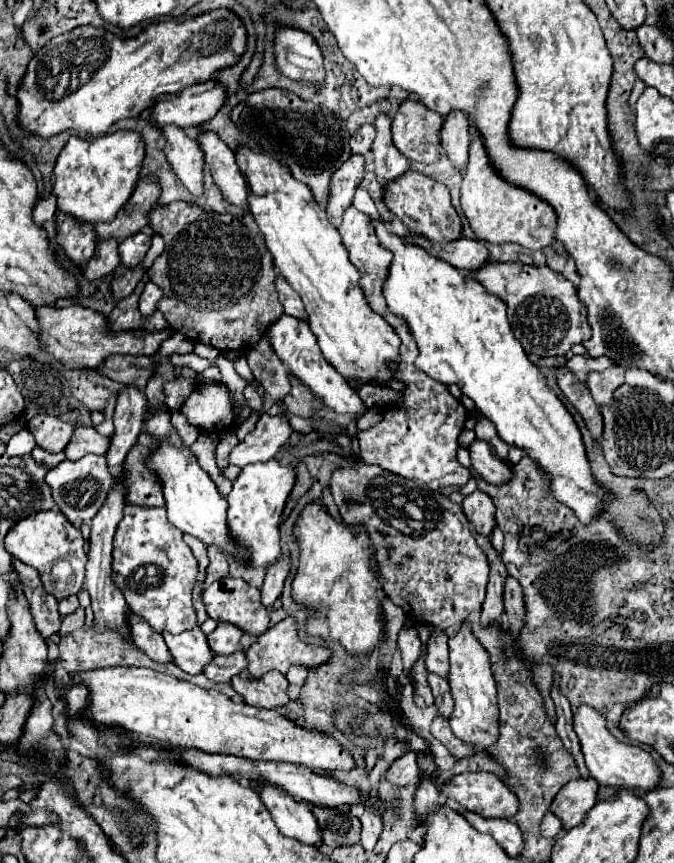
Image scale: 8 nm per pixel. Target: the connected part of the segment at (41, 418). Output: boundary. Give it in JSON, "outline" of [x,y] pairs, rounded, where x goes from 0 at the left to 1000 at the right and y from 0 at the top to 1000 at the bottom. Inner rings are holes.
{"outline":[[[53,481],[47,488],[42,488],[42,499],[53,506],[56,518],[74,525],[89,525],[104,513],[110,492],[80,481]]]}

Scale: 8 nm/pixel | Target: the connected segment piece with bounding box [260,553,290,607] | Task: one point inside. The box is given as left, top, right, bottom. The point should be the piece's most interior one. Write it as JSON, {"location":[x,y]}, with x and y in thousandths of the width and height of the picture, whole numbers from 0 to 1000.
{"location":[411,664]}

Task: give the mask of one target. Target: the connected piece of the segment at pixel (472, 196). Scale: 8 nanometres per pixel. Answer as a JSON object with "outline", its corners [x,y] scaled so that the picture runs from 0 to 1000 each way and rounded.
{"outline":[[[700,152],[700,168],[688,194],[685,221],[682,221],[685,244],[697,258],[697,265],[712,279],[724,282],[769,282],[780,289],[807,289],[822,282],[825,247],[813,235],[795,231],[783,221],[751,212],[730,194],[724,177],[712,163],[712,156]]]}

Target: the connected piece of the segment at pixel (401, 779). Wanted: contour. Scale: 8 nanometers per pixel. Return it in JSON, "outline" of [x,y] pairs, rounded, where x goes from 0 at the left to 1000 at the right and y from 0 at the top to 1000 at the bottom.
{"outline":[[[605,870],[599,877],[593,877],[591,882],[582,884],[582,889],[573,896],[576,905],[596,912],[596,910],[608,910],[611,905],[617,907],[623,903],[623,889],[620,889],[620,873],[617,870]]]}

